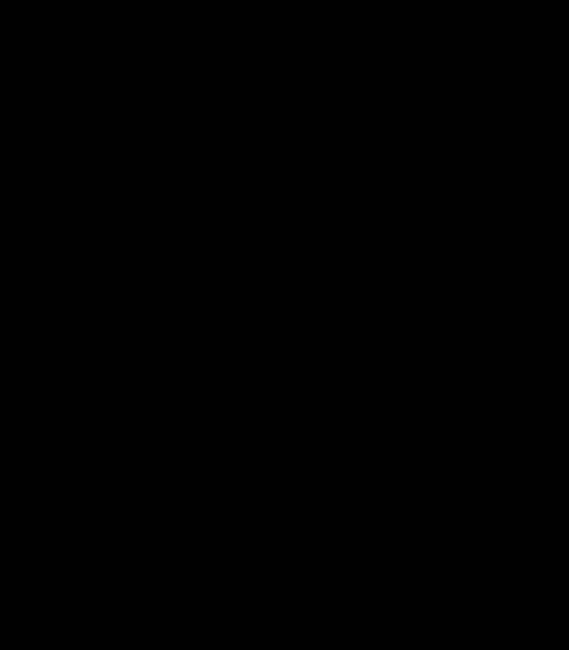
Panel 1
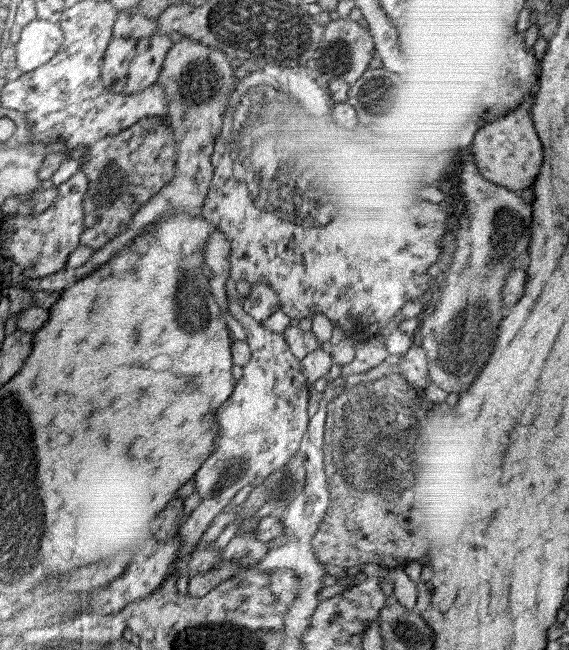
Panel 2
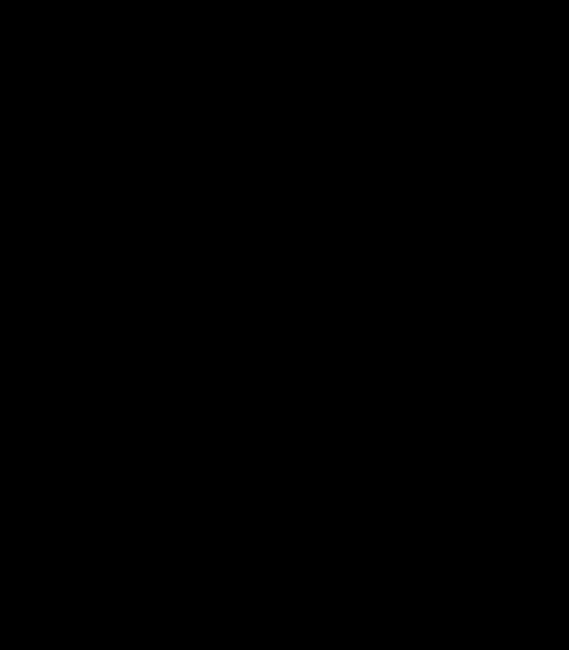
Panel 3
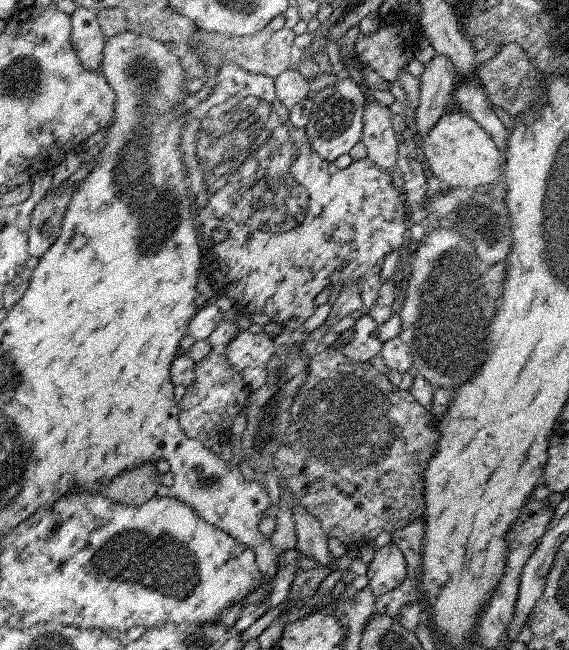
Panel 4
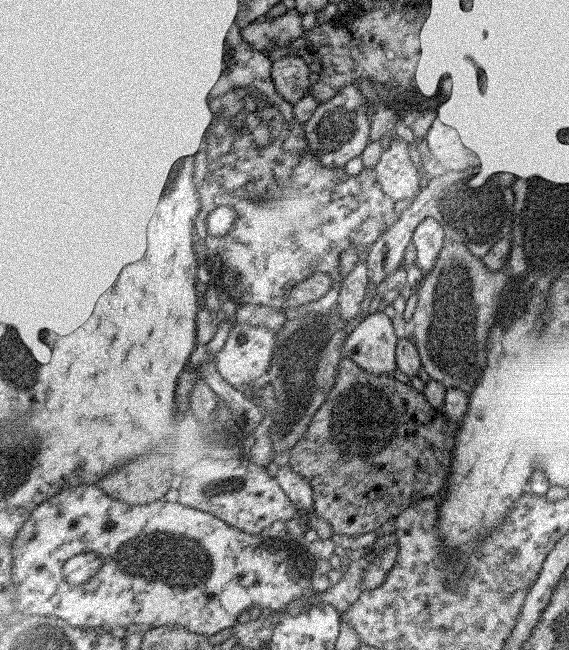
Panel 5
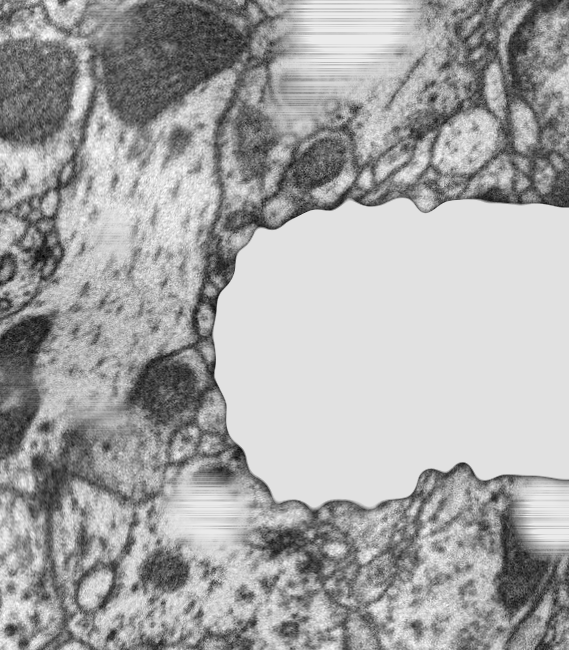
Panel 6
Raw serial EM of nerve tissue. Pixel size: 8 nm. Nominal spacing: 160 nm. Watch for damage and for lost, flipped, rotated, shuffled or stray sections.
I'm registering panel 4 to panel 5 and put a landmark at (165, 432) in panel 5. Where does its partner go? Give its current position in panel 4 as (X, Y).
(160, 417)

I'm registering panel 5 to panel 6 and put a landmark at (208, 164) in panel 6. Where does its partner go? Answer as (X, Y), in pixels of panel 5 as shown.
(202, 161)

